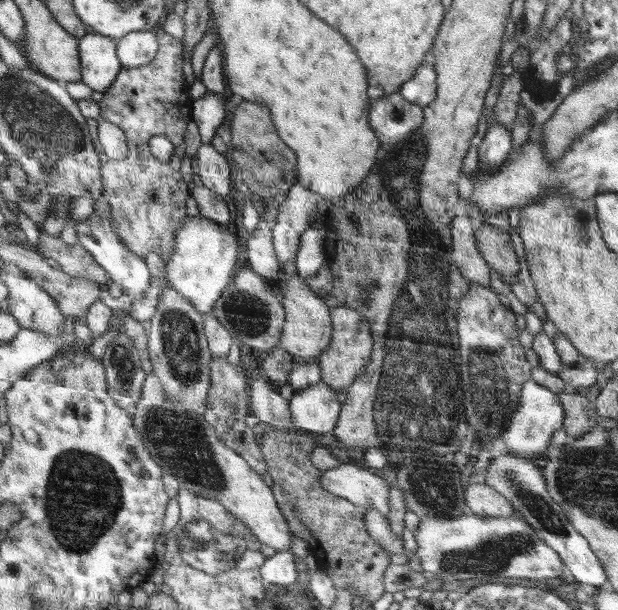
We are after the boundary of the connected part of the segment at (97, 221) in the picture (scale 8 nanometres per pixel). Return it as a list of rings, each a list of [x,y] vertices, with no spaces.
[[[93,213],[86,220],[77,221],[77,225],[72,228],[77,234],[78,245],[94,255],[95,262],[110,274],[111,279],[122,287],[123,293],[129,295],[131,301],[139,301],[147,295],[152,279],[149,267],[142,257],[131,253],[130,249],[123,245],[123,241],[113,233],[113,227],[107,219]]]

